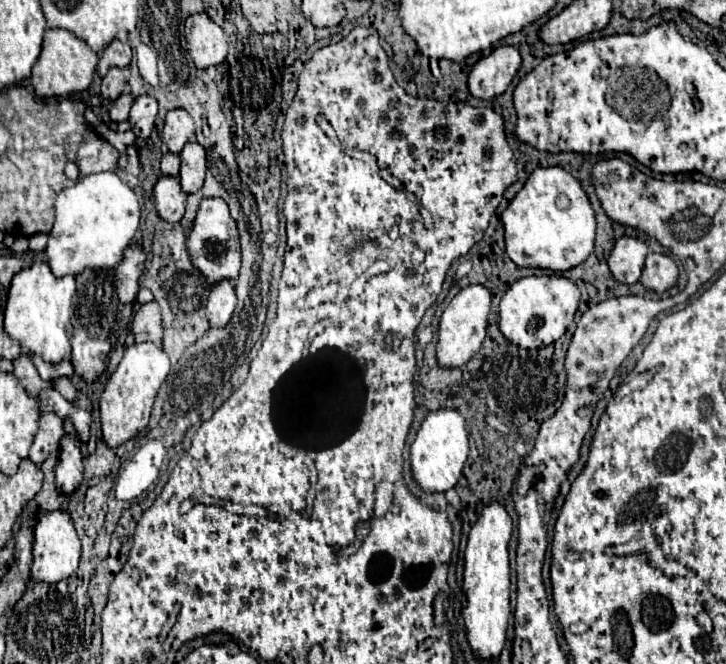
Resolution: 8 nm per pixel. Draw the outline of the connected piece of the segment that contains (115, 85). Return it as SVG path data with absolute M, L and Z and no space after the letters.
M110 68L108 74L102 78L102 96L114 100L124 92L124 86L126 86L126 80L124 80L122 70L120 68Z

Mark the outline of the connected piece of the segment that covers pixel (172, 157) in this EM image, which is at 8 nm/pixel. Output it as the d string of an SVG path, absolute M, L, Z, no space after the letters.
M166 154L166 156L162 156L162 174L164 176L178 176L180 174L180 156L176 156L176 154Z

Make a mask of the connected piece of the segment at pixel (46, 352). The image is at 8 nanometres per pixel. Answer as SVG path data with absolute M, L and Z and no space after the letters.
M48 262L32 264L12 278L8 292L6 312L4 312L4 330L20 342L30 354L42 356L46 362L60 362L70 358L70 334L72 334L72 299L76 294L74 276L56 278Z

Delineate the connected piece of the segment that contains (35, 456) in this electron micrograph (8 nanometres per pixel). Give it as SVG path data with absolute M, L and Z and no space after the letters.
M42 412L40 414L40 430L34 438L34 444L30 448L30 460L34 464L42 464L50 454L58 452L60 448L60 440L64 438L64 422L60 416L56 416L54 412Z

